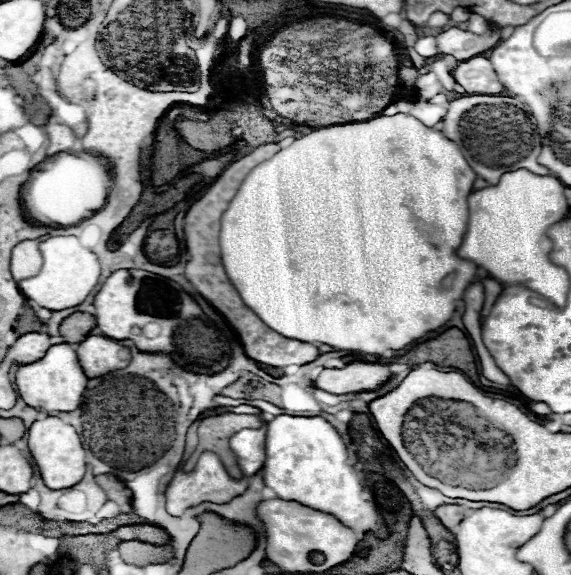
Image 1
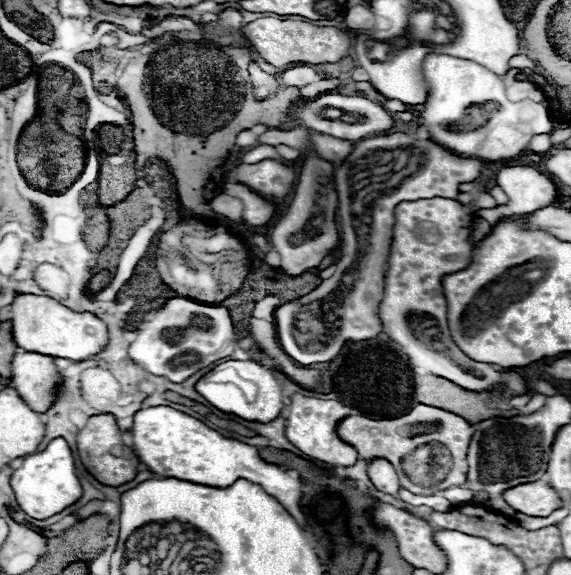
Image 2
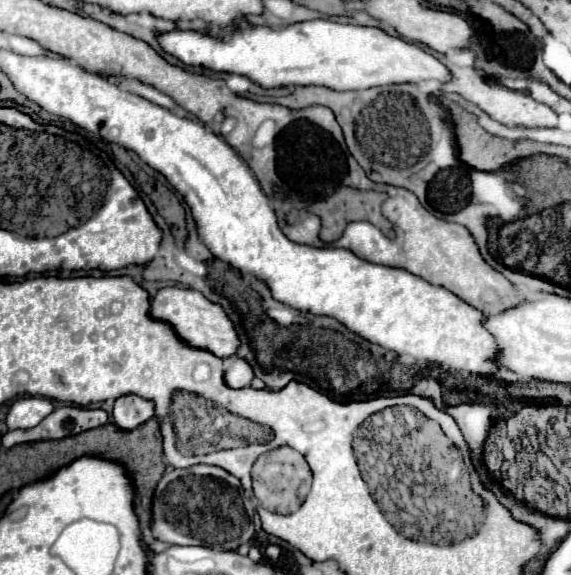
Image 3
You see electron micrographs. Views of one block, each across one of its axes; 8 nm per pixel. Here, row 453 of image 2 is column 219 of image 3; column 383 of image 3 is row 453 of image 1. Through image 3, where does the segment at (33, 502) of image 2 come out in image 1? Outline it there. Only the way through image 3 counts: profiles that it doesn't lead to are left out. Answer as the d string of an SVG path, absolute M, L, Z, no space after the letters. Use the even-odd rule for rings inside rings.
M48 416L46 420L38 420L30 426L28 448L30 448L30 454L34 458L34 464L42 476L44 484L50 490L70 488L70 486L78 484L86 474L86 462L84 462L86 452L84 452L84 446L80 442L78 432L70 424L64 424L56 416Z

